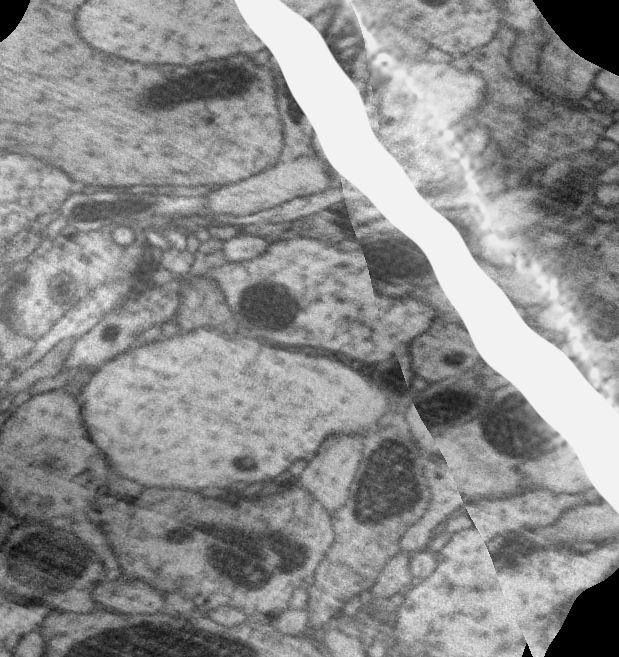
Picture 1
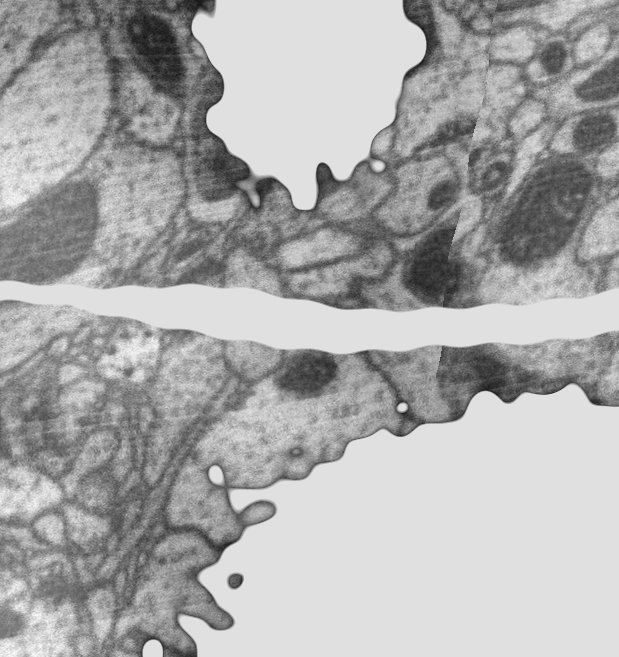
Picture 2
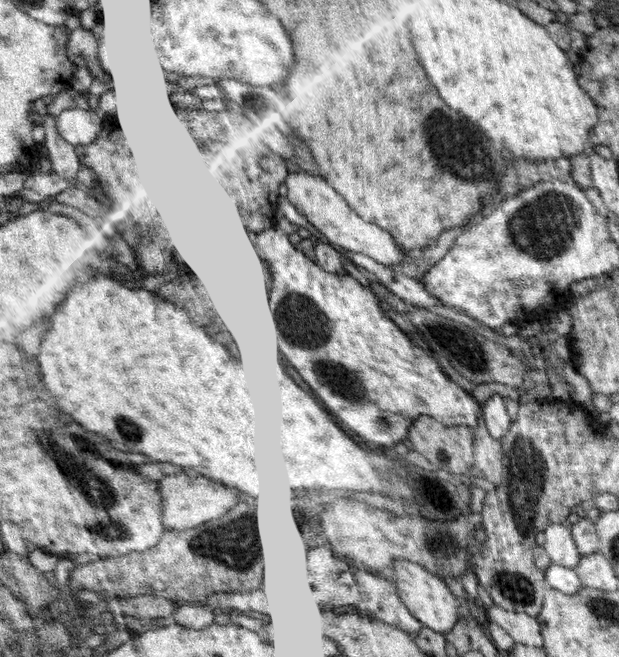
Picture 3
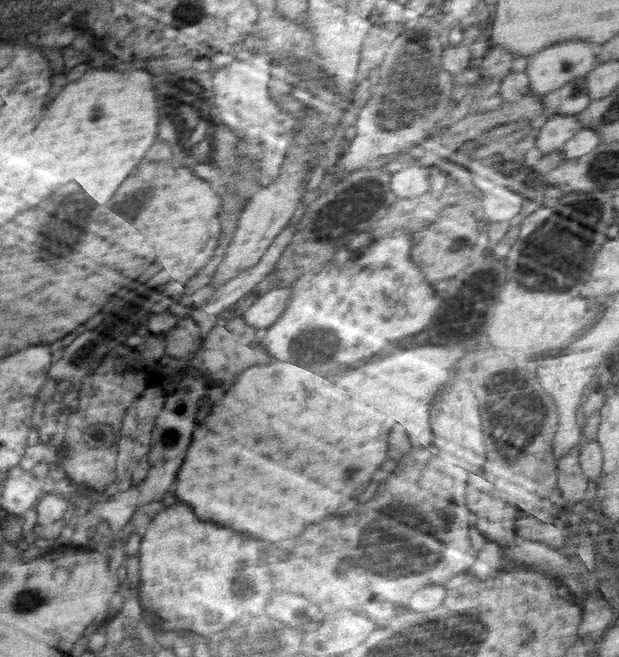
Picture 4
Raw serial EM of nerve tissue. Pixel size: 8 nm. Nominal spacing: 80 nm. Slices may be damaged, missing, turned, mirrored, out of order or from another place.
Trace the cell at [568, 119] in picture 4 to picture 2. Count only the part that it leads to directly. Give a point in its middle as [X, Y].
[530, 116]

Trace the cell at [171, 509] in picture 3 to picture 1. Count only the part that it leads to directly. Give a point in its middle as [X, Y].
[327, 477]

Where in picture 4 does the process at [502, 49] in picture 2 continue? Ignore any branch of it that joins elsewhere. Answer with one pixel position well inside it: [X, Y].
[553, 67]

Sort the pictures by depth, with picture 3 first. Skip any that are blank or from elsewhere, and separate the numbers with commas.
3, 1, 4, 2

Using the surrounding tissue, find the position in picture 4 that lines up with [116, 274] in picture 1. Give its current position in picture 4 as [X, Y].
[139, 394]

